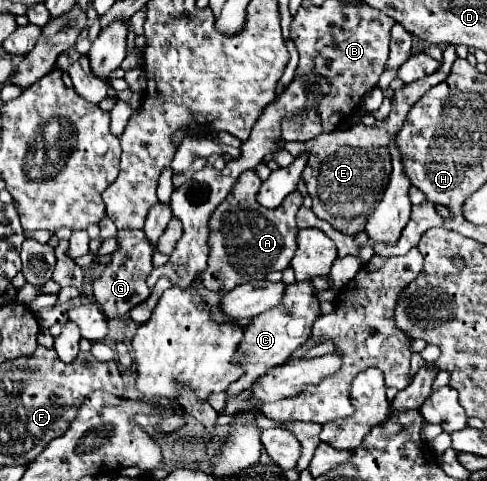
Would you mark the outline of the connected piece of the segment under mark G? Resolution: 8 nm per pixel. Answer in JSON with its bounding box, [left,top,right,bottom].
[91,230,153,318]

